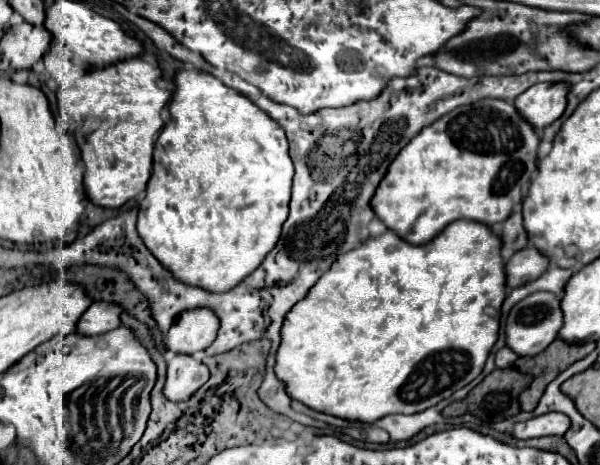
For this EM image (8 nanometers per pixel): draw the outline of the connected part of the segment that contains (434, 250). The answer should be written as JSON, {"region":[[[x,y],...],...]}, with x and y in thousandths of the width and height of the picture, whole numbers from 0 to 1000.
{"region":[[[760,473],[757,482],[747,482],[723,516],[710,520],[707,529],[677,525],[653,495],[643,495],[637,508],[613,512],[600,533],[570,546],[553,568],[553,576],[540,585],[540,594],[523,611],[523,619],[517,619],[510,645],[500,645],[500,654],[493,654],[477,675],[470,701],[470,740],[460,761],[460,791],[457,791],[460,809],[477,826],[483,856],[507,865],[510,873],[530,886],[543,886],[577,903],[600,903],[600,908],[623,908],[643,890],[693,890],[730,869],[740,856],[750,856],[760,839],[773,834],[790,813],[797,813],[820,744],[830,731],[833,684],[830,675],[827,680],[810,675],[810,662],[817,658],[830,671],[837,645],[843,641],[843,585],[833,538],[837,538],[833,508],[827,508],[807,482],[790,482],[790,473]]]}

